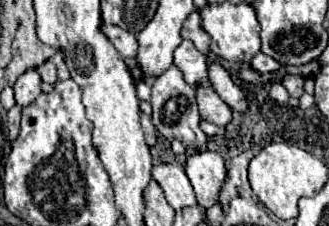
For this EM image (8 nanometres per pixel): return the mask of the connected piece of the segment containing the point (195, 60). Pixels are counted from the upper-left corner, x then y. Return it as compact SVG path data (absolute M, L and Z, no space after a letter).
M182 41L174 51L174 65L184 73L186 83L190 85L210 85L208 67L204 55L190 41Z

